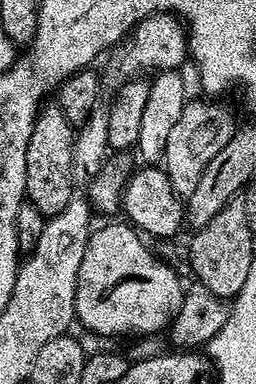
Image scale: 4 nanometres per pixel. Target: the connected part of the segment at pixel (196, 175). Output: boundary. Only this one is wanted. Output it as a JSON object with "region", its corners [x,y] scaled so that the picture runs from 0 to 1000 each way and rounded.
{"region":[[[719,266],[707,305],[691,305],[691,326],[676,326],[660,346],[637,401],[652,466],[668,474],[684,505],[703,513],[738,510],[754,492],[770,492],[785,451],[801,451],[801,430],[816,430],[816,419],[832,419],[832,409],[848,409],[848,398],[879,388],[879,378],[914,357],[926,339],[926,320],[902,313],[902,299],[879,281],[840,271],[852,266],[746,266]]]}

